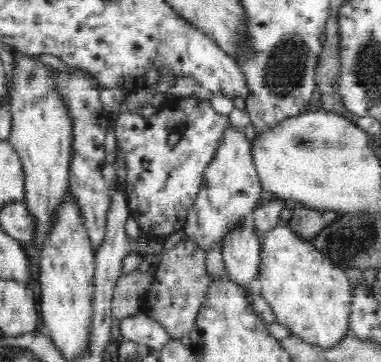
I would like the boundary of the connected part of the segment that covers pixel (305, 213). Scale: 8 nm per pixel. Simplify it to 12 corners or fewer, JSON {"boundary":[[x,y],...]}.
{"boundary":[[293,210],[288,227],[311,240],[339,216],[334,211]]}

